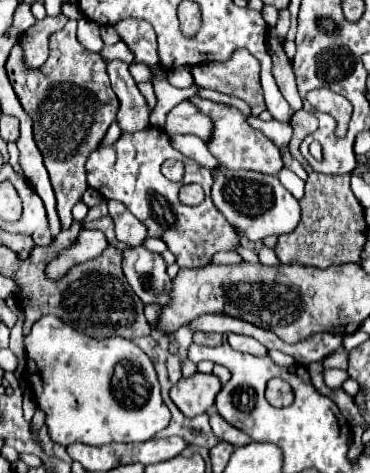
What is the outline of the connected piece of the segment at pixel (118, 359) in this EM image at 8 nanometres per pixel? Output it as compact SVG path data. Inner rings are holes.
M45 315L33 325L31 333L25 337L25 351L27 375L33 387L33 395L37 405L45 411L45 425L53 443L63 445L63 439L69 439L67 445L77 442L106 445L112 442L147 441L155 437L155 433L165 429L171 421L171 413L161 399L159 381L151 359L129 339L93 339L85 333L75 331L57 315Z

